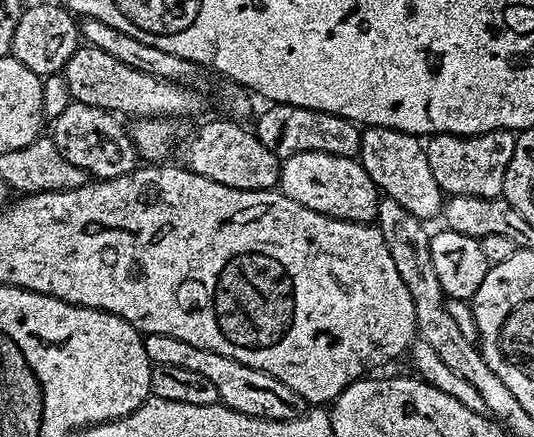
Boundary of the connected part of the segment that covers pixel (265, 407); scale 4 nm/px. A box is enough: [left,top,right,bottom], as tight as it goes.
[143,333,306,421]

